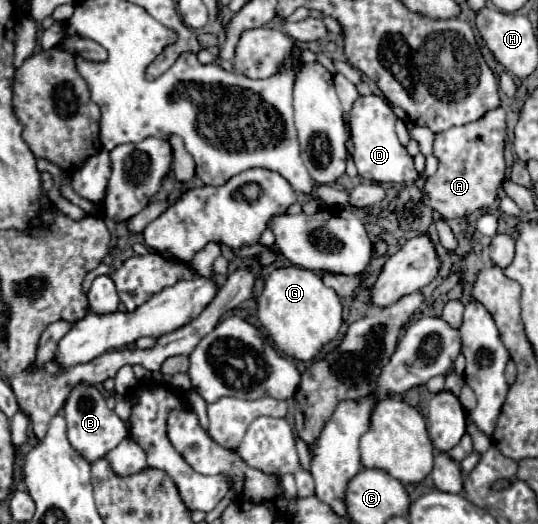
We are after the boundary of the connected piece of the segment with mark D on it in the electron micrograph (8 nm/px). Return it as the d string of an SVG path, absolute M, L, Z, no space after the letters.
M368 95L368 97L358 97L354 101L350 113L350 125L352 125L352 143L354 143L354 163L362 179L374 183L404 183L404 181L416 181L420 177L418 171L414 169L412 157L396 137L394 131L396 119L398 117L394 115L392 107L386 103L384 97Z

